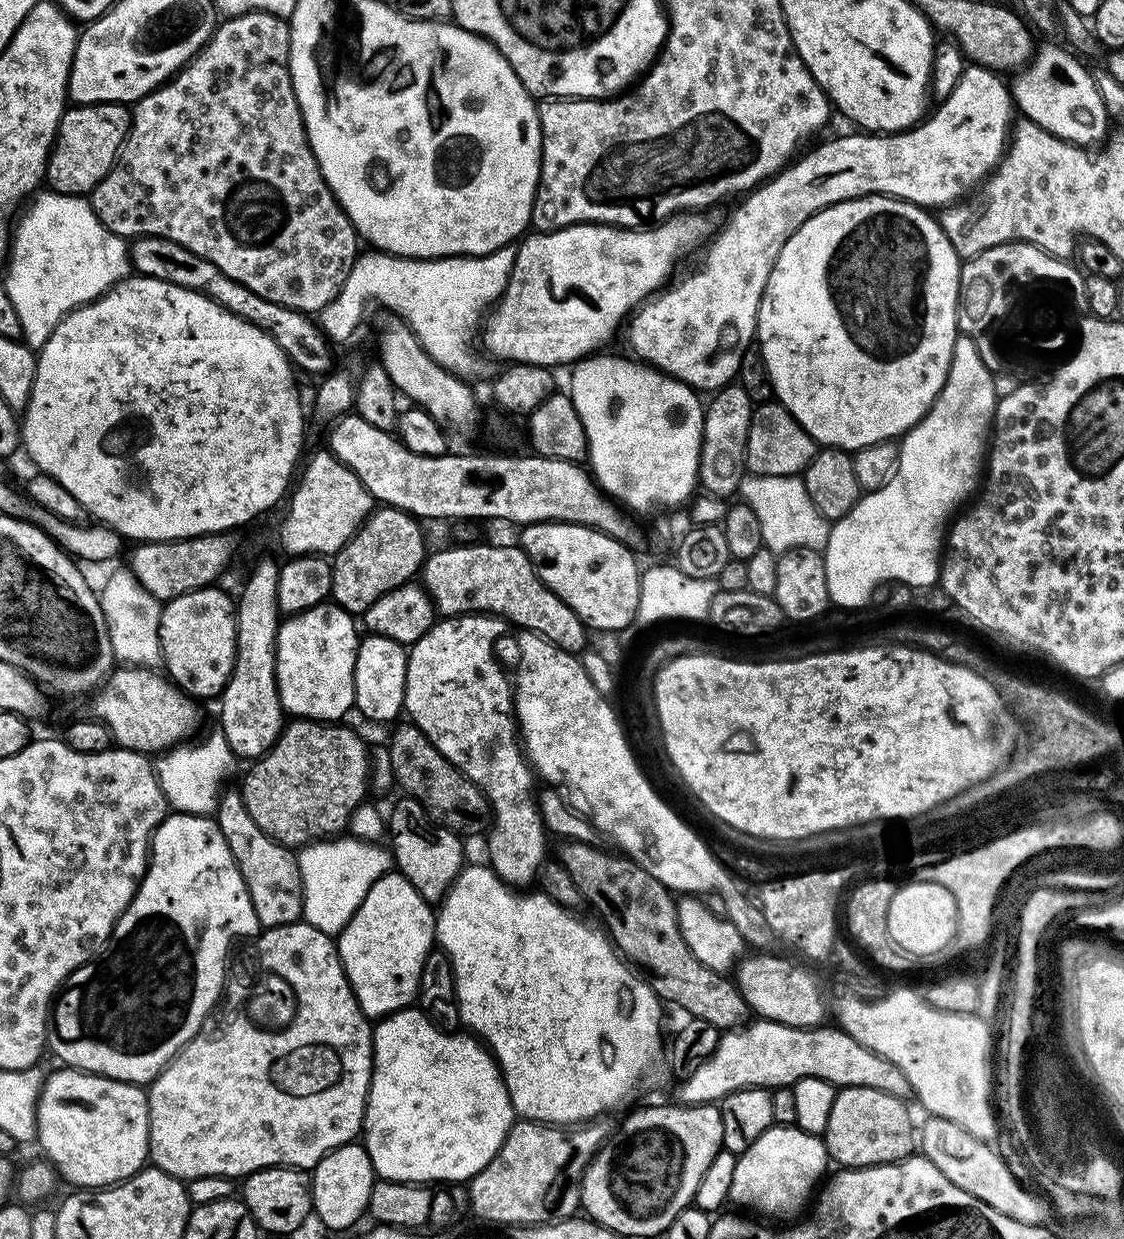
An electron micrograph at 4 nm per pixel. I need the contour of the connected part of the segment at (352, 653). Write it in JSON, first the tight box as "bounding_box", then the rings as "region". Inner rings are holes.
{"bounding_box":[276,602,358,722],"region":[[[325,602],[305,612],[289,615],[276,635],[276,685],[280,705],[289,717],[317,722],[340,722],[343,716],[353,711],[356,703],[354,694],[354,662],[358,647],[356,624],[353,613],[336,604]]]}

